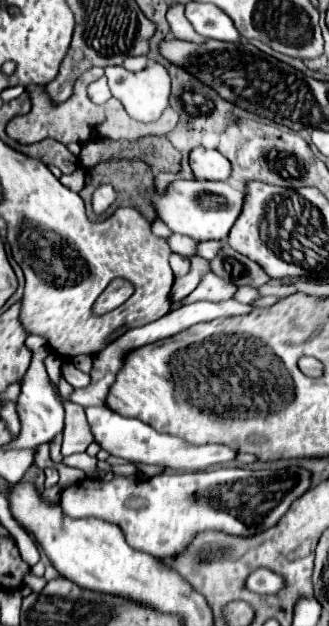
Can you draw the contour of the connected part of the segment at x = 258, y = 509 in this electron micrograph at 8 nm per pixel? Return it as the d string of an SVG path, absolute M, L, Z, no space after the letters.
M292 465L292 467L288 467L288 469L280 469L280 471L266 471L266 469L262 469L262 471L250 471L250 469L240 469L240 467L218 467L218 469L212 469L212 471L198 471L198 473L162 473L162 475L158 475L158 477L150 477L148 481L134 481L134 479L128 479L128 477L114 477L112 481L104 481L104 479L84 479L84 481L80 481L80 483L76 483L76 485L70 485L68 489L62 491L62 501L60 501L60 505L62 505L64 515L102 515L104 521L112 521L112 523L116 523L116 525L124 531L124 535L128 537L128 543L130 543L134 549L144 551L144 553L150 553L150 555L154 555L154 557L158 557L158 559L164 559L164 557L174 557L174 555L184 553L186 547L192 543L192 539L194 539L198 533L206 531L206 529L224 531L224 533L236 535L236 537L250 537L250 535L256 535L256 533L260 533L260 531L266 531L266 529L274 527L274 525L282 519L282 515L290 509L290 505L292 505L296 499L300 499L310 487L312 487L312 473L310 473L308 469L298 467L298 465Z

